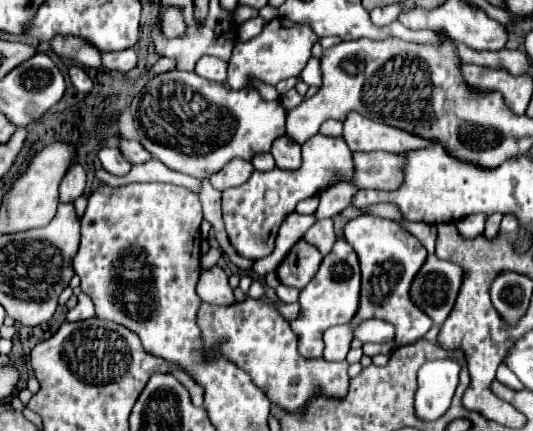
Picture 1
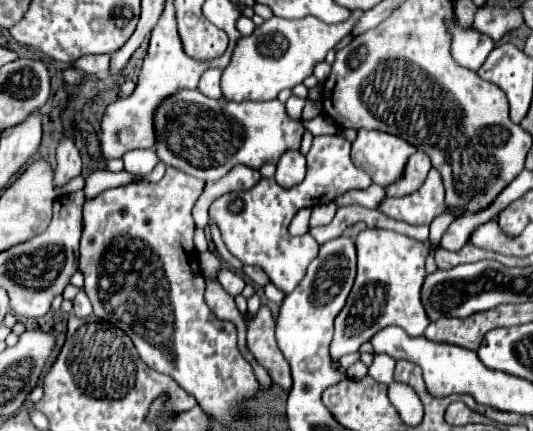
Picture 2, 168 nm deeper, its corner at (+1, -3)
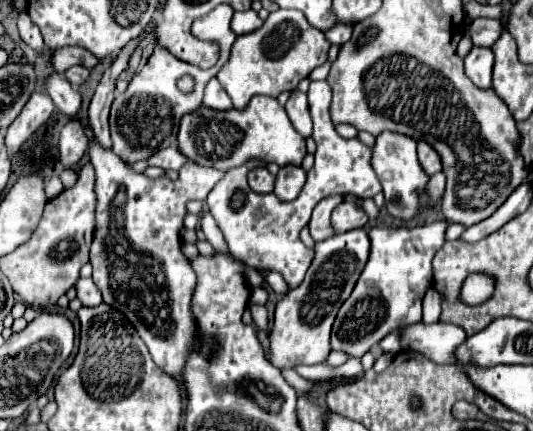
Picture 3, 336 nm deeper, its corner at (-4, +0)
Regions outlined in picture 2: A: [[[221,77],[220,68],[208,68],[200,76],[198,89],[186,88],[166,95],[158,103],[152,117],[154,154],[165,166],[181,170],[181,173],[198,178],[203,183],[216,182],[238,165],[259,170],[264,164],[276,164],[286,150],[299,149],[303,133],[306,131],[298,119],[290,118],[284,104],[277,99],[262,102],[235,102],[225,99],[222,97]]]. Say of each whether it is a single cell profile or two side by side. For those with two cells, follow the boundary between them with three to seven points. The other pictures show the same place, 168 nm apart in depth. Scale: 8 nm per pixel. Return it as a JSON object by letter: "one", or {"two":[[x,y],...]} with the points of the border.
{"A":{"two":[[197,89],[210,97],[222,97]]}}

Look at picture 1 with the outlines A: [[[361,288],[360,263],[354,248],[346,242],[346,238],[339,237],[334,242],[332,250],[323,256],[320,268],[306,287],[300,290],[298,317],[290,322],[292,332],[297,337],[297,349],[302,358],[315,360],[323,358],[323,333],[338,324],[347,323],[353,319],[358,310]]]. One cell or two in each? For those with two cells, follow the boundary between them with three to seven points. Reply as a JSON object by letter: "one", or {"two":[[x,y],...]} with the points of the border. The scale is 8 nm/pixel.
{"A":"one"}

